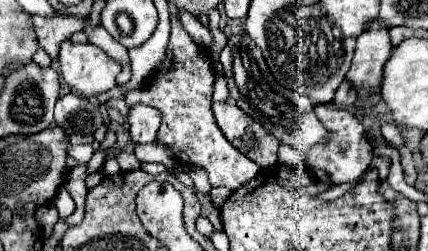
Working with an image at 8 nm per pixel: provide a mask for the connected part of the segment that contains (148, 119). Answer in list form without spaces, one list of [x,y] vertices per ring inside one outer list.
[[[138,104],[130,108],[128,114],[128,132],[130,138],[136,144],[152,144],[156,142],[156,132],[160,126],[160,114],[158,110],[154,110],[152,106],[146,104]]]

